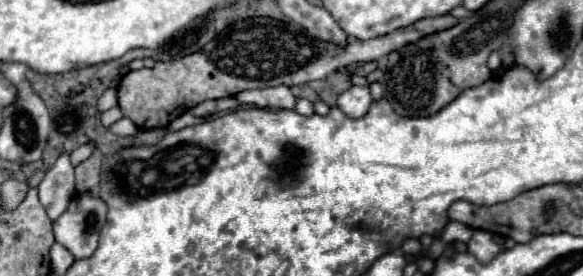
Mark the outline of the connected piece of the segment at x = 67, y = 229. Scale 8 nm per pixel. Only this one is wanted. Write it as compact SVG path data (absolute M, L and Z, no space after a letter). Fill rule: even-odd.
M75 197L67 211L55 221L55 241L71 251L75 259L91 257L97 249L101 227L105 225L107 207L99 197Z

